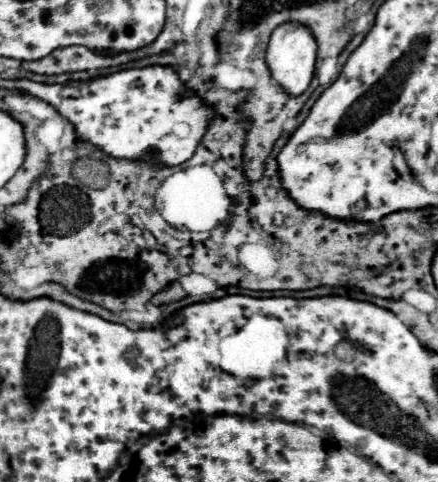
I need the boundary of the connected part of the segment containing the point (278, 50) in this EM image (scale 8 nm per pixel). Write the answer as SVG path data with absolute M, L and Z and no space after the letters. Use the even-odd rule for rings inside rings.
M285 22L273 30L265 60L269 64L273 80L277 80L277 84L281 84L285 92L297 96L307 90L313 78L315 58L317 58L317 42L315 42L313 32L307 26L297 24L297 22Z

